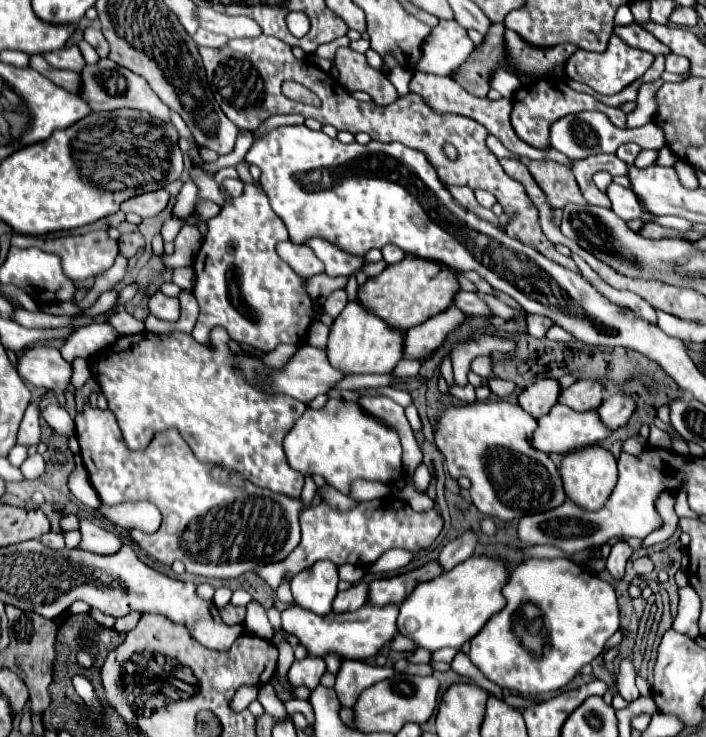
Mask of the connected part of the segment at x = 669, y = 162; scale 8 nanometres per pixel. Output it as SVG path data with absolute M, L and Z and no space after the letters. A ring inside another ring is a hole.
M662 147L658 151L658 157L656 157L656 165L664 165L664 167L672 167L674 163L678 161L678 157L668 149L668 147Z

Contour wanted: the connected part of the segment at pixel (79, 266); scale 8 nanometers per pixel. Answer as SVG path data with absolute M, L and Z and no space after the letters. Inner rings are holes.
M90 231L84 235L68 235L68 237L54 237L54 239L28 235L28 247L40 247L42 251L60 255L64 273L74 281L84 281L88 277L102 275L106 269L112 267L116 255L118 255L118 241L110 239L106 231Z

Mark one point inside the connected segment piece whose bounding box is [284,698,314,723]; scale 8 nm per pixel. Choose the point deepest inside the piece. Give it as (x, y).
(303, 706)

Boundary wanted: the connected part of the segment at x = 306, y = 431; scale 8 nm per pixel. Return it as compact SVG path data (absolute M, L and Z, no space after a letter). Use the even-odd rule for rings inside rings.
M328 399L318 411L306 409L286 435L284 451L292 469L302 475L322 475L330 487L344 495L350 495L356 479L390 483L404 477L402 447L396 431L352 401Z

